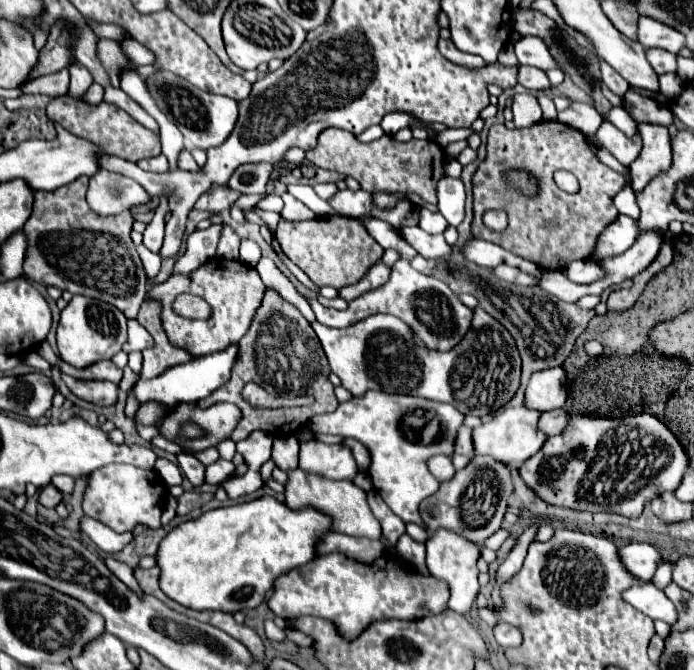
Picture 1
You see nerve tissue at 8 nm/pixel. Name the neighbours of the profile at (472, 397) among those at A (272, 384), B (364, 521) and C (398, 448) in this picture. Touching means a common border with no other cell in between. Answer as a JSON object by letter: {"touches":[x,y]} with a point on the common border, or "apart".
{"A":{"touches":[321,346]},"B":"apart","C":{"touches":[413,395]}}

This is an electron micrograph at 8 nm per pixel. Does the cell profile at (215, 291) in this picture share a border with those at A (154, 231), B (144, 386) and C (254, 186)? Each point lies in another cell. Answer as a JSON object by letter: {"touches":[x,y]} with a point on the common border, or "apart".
{"A":"apart","B":{"touches":[215,351]},"C":"apart"}

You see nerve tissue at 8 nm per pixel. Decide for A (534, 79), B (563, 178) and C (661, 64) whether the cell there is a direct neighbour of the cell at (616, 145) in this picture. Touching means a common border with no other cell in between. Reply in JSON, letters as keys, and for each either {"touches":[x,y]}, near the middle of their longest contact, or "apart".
{"A":"apart","B":"apart","C":"apart"}

